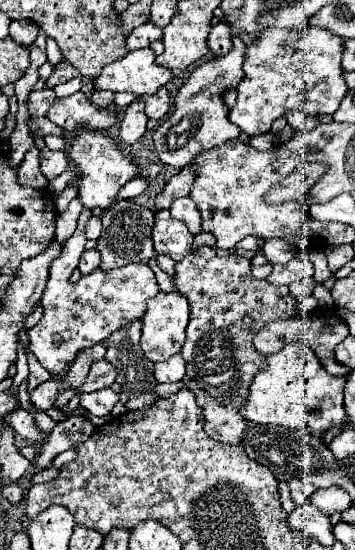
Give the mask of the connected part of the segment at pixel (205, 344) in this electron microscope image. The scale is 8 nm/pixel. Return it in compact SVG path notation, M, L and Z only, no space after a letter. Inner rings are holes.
M201 246L199 250L187 254L181 262L177 262L177 282L175 290L187 296L191 306L191 318L187 324L187 340L181 348L181 354L187 362L185 372L185 388L189 388L197 404L205 410L205 432L219 442L225 444L241 444L247 420L239 414L249 396L249 384L257 370L263 370L267 360L263 354L257 354L253 348L253 336L271 320L291 318L297 314L297 300L289 292L287 286L271 286L267 280L257 280L251 276L251 262L239 254L217 256L217 252L209 246Z

